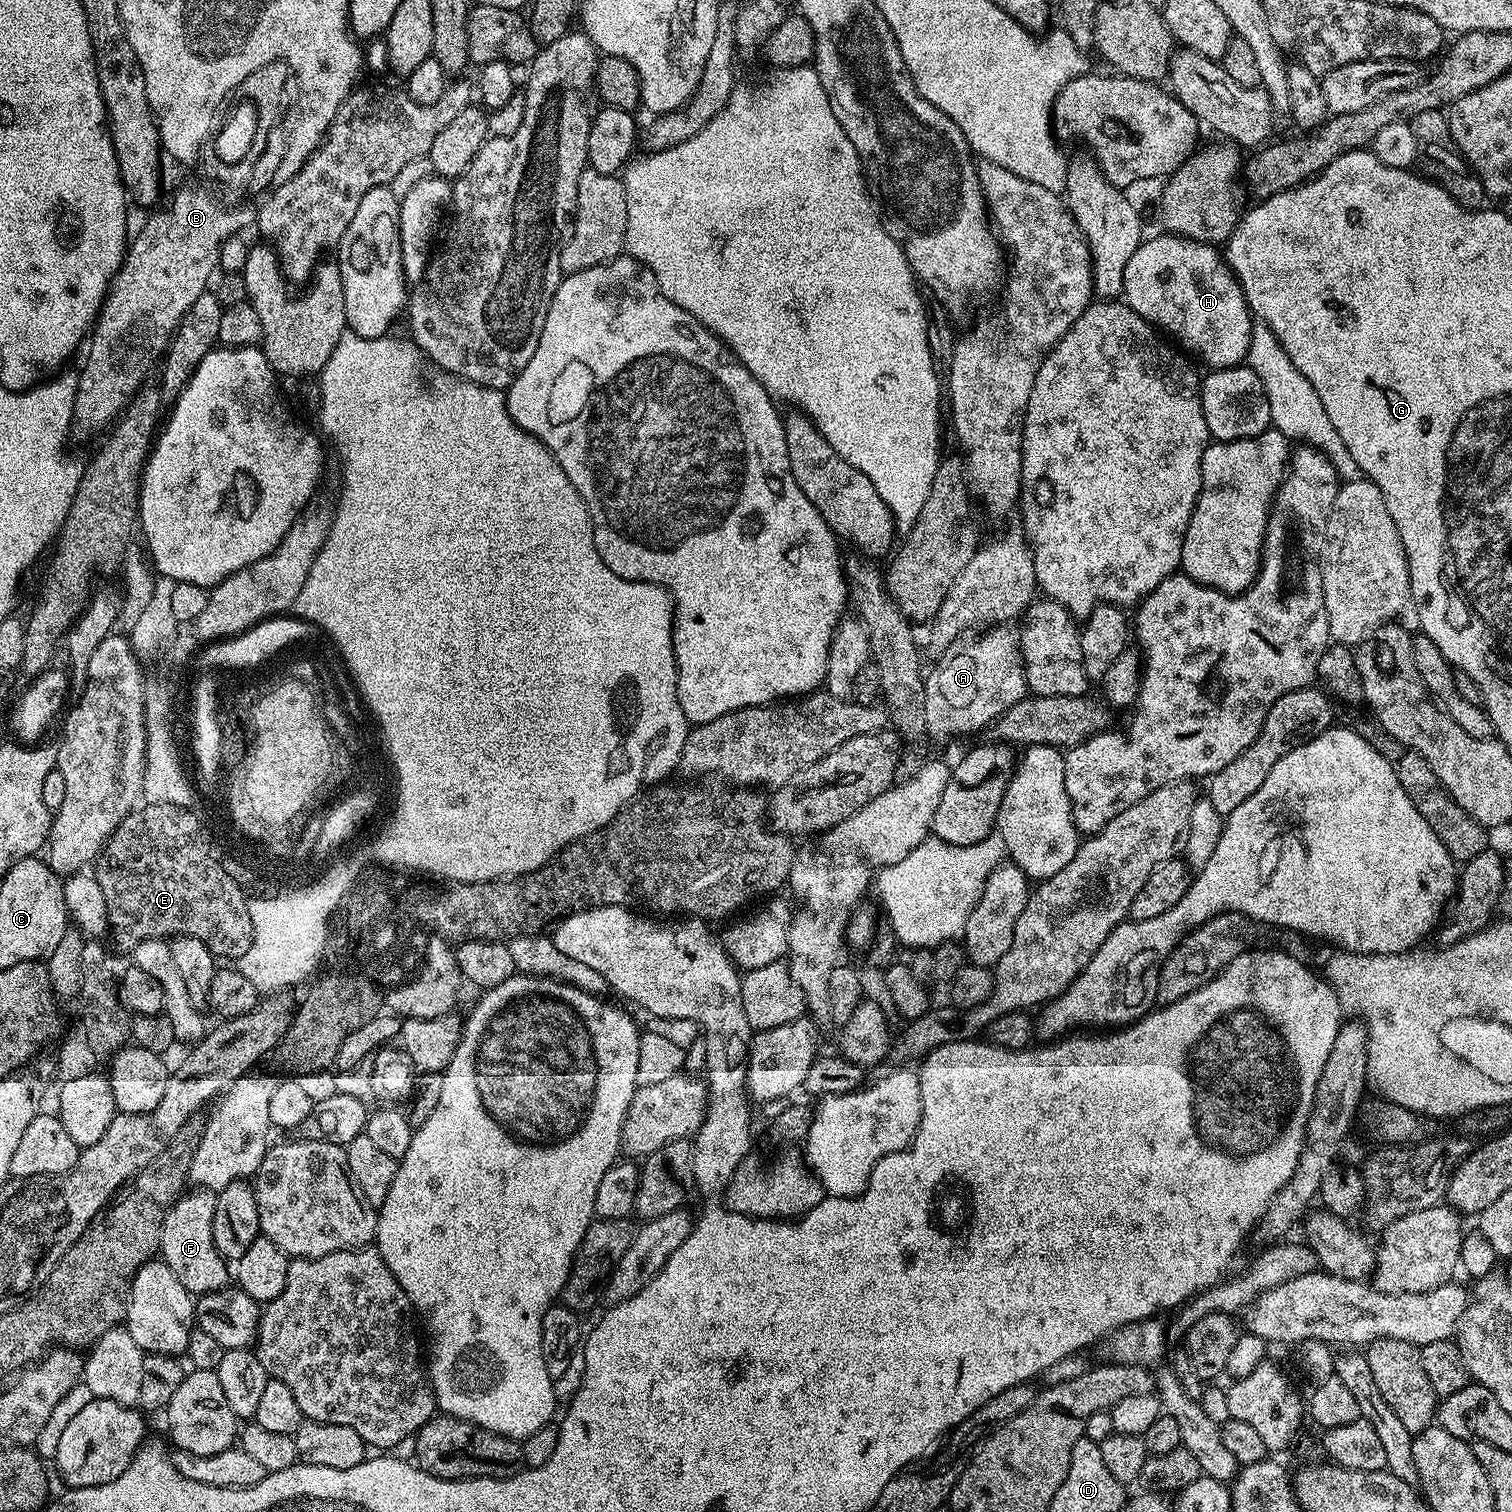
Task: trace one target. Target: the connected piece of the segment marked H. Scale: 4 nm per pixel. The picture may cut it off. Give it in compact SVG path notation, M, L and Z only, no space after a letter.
M1163 235L1156 236L1153 240L1145 239L1138 250L1134 250L1130 262L1126 262L1123 303L1129 304L1146 323L1171 337L1181 349L1189 348L1184 350L1193 357L1201 356L1209 364L1209 369L1243 365L1248 359L1254 317L1248 308L1242 286L1228 267L1221 249L1197 240L1187 240L1184 236Z

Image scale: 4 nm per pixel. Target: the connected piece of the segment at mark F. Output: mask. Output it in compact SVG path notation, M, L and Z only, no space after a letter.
M188 1190L164 1215L164 1225L160 1231L160 1250L164 1264L174 1270L178 1282L186 1286L193 1297L205 1296L207 1292L217 1292L230 1284L230 1264L218 1254L214 1246L214 1206L216 1192L212 1190Z

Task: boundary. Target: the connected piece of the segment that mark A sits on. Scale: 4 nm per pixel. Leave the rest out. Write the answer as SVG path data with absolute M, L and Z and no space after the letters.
M992 626L977 640L961 639L943 653L932 673L924 676L924 713L928 736L948 740L951 736L983 733L1010 706L1029 695L1020 641L1008 626Z

